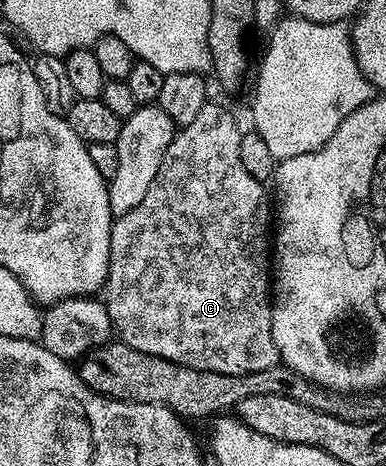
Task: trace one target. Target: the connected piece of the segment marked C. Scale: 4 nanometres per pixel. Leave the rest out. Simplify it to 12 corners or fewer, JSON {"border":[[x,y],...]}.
{"border":[[220,103],[115,216],[119,342],[278,363],[265,184]]}

